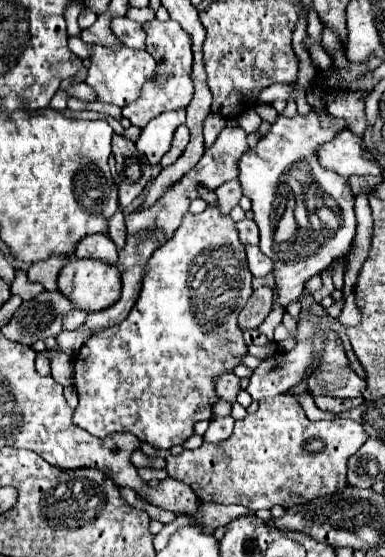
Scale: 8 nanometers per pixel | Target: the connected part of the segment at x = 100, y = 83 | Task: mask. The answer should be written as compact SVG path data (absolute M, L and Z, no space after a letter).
M122 42L116 48L108 48L100 44L92 44L90 48L92 48L92 56L90 56L90 70L88 70L86 84L94 88L98 102L116 104L122 108L134 102L140 96L142 86L148 80L152 80L156 74L156 60L146 50L134 50L124 46Z

